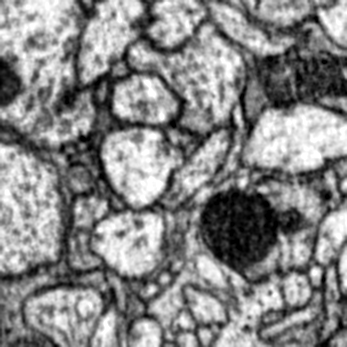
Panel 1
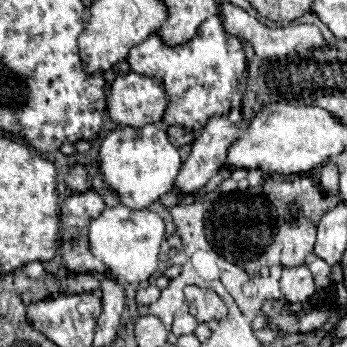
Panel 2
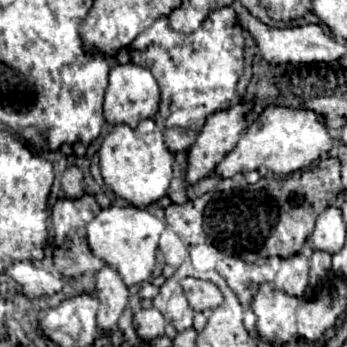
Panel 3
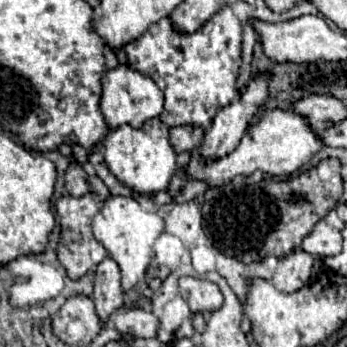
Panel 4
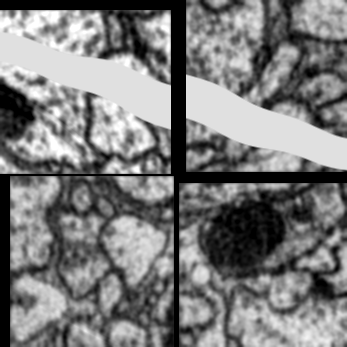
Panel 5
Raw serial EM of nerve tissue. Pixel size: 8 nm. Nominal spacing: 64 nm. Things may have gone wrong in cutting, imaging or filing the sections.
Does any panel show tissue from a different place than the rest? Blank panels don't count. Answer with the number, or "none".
none

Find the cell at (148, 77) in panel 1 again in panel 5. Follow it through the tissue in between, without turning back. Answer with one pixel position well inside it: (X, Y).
(117, 130)

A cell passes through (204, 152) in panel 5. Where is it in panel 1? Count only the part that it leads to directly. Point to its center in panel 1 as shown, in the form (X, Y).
(179, 138)

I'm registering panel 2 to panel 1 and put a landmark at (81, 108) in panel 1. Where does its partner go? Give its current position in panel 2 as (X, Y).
(82, 109)

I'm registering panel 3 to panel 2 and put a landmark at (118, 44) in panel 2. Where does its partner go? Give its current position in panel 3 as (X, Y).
(121, 36)

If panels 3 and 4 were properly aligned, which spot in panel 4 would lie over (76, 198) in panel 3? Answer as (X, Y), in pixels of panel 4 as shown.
(81, 195)

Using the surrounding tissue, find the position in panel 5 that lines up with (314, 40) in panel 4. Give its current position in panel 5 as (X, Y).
(334, 19)

